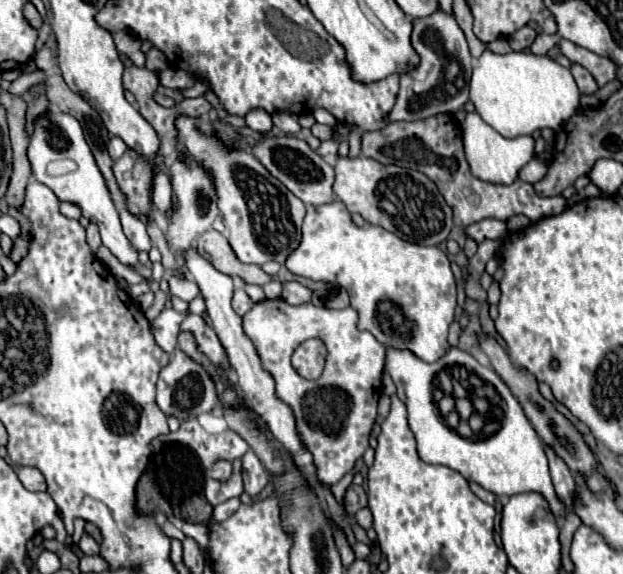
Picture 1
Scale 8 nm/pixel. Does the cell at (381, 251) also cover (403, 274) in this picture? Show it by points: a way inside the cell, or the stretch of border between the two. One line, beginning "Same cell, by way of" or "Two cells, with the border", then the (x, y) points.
Same cell, by way of (398, 264)

